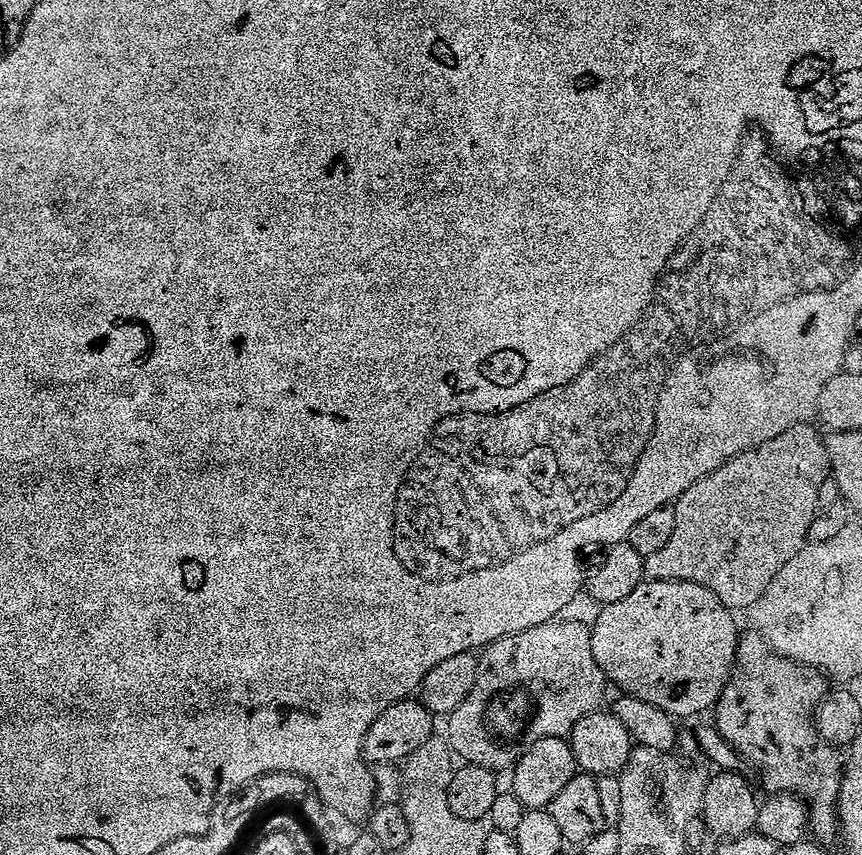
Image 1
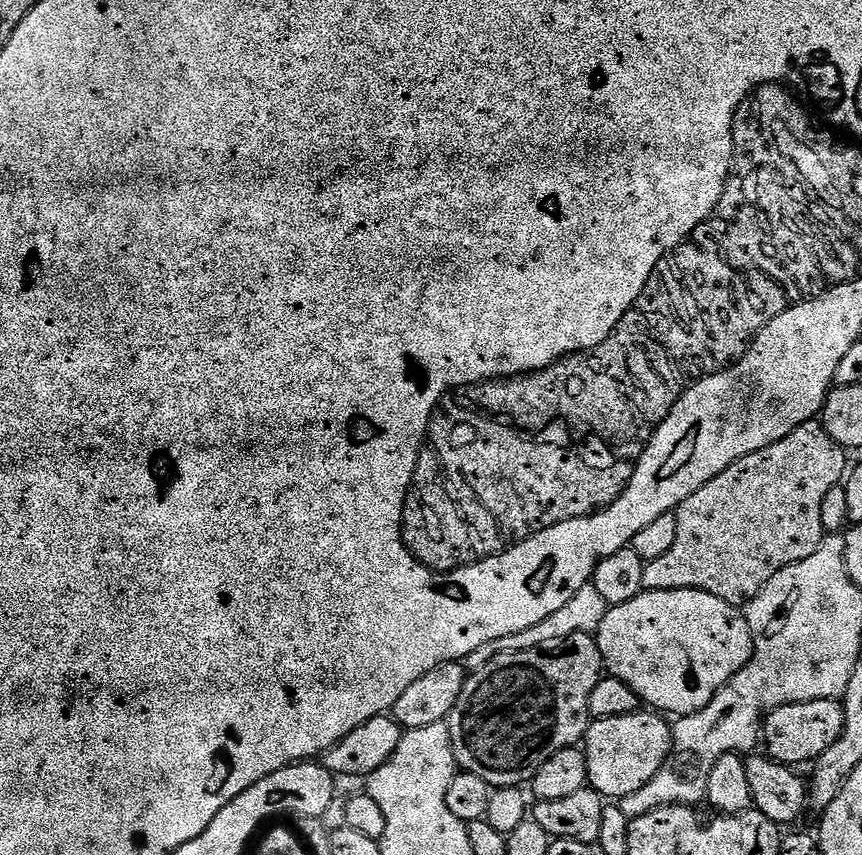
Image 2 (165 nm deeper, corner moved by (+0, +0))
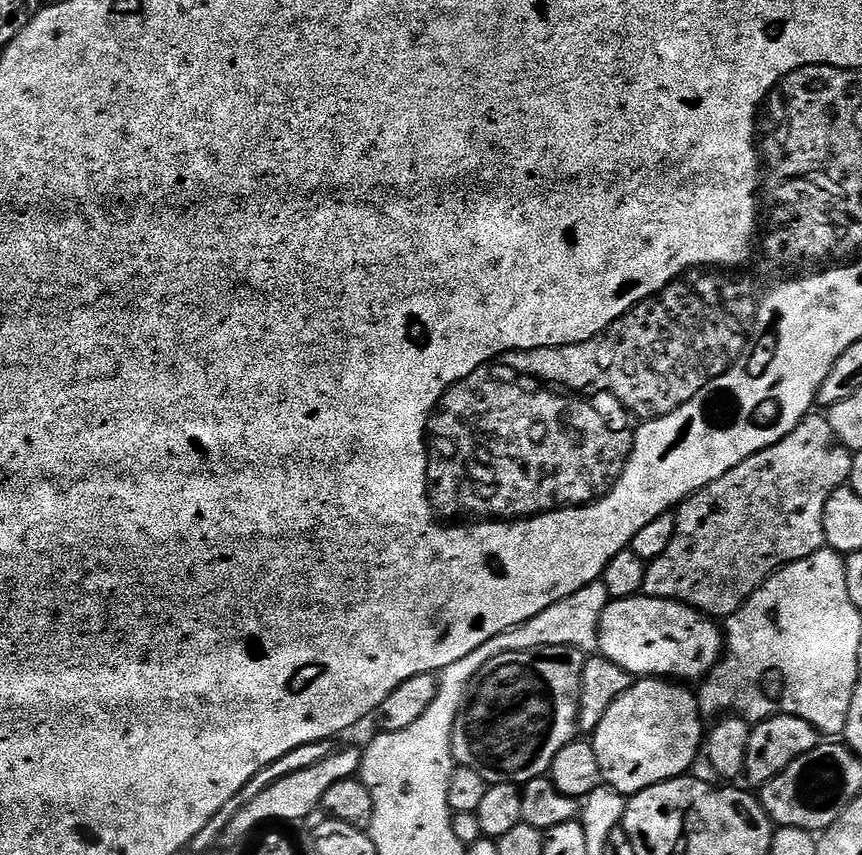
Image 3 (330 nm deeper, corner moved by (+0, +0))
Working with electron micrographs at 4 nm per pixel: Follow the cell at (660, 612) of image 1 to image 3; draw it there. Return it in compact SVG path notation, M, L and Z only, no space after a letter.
M653 596L612 600L600 623L599 655L622 666L634 678L671 678L676 682L700 682L722 659L722 628L703 612Z

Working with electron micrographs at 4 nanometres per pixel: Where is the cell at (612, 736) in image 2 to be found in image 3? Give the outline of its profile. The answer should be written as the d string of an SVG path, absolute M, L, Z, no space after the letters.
M640 678L633 683L630 690L626 690L626 694L622 694L622 698L618 698L618 702L614 702L614 706L610 706L610 710L606 710L606 718L602 718L602 722L598 722L596 731L591 733L590 743L594 754L598 754L598 770L600 771L601 781L607 787L612 788L620 796L631 798L636 796L642 790L646 790L650 786L658 786L667 780L676 780L679 776L691 773L693 770L692 763L699 757L702 752L702 745L706 739L706 720L700 710L700 702L695 691L687 692L687 687L681 686L676 682L669 682L664 678Z

